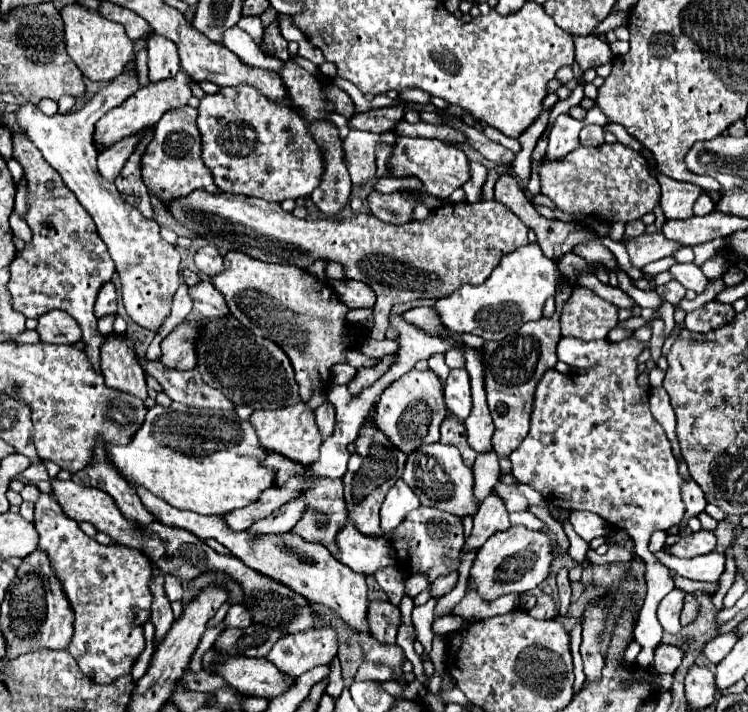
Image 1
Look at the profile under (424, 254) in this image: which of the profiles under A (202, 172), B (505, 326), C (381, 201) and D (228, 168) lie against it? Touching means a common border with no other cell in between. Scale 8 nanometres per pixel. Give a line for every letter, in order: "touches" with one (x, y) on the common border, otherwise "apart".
A: touches (194, 191)
B: touches (487, 278)
C: touches (386, 221)
D: touches (251, 196)

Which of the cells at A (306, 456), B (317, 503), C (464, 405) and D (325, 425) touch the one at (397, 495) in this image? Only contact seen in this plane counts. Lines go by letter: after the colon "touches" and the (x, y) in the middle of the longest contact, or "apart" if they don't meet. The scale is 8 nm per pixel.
A: apart
B: apart
C: apart
D: apart

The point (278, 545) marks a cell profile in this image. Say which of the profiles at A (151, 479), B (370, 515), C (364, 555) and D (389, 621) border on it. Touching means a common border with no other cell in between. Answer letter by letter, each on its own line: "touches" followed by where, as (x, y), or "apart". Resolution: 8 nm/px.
A: touches (168, 503)
B: apart
C: touches (346, 565)
D: touches (370, 633)

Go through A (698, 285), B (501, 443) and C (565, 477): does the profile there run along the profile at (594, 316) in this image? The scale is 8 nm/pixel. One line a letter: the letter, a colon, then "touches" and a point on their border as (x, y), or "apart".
A: apart
B: touches (562, 313)
C: touches (584, 339)

